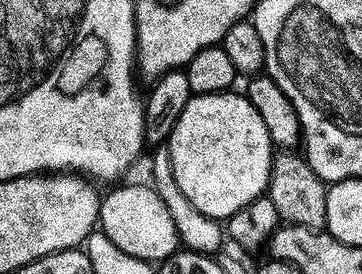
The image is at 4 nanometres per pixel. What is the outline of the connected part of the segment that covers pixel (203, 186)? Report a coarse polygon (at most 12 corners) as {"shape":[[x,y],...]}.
{"shape":[[244,94],[198,95],[167,143],[199,213],[268,192],[271,133]]}

